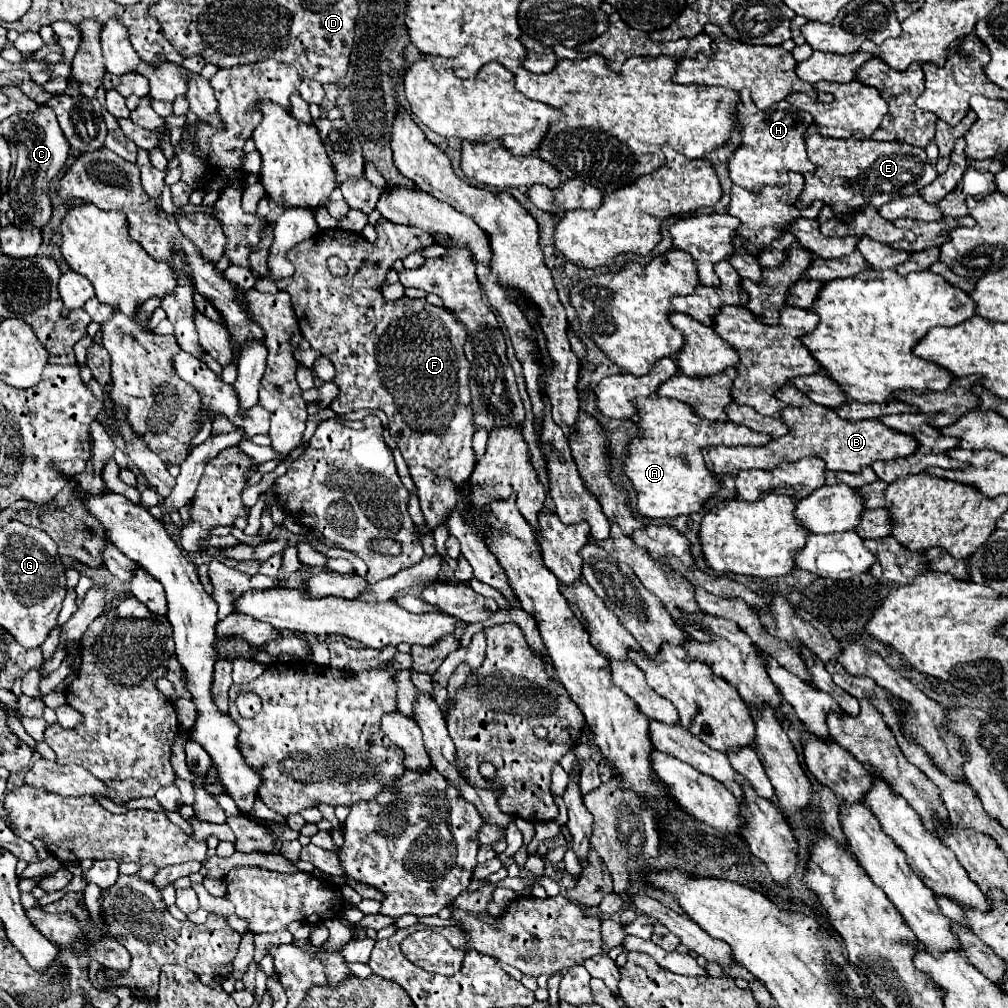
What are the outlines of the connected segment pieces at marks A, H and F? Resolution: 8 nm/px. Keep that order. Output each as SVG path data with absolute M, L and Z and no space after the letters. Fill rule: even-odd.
M649 396L645 400L633 400L637 404L637 434L627 444L627 454L621 460L623 462L623 474L633 482L633 488L637 492L637 510L645 518L673 518L681 514L699 512L701 504L717 494L721 490L721 484L713 478L713 474L705 468L705 462L701 458L701 450L707 446L763 446L771 440L767 434L757 434L741 424L733 422L713 422L699 418L687 404L679 400L669 400L661 396Z
M739 92L739 104L737 104L737 122L741 130L741 146L727 158L727 170L733 184L739 184L751 192L759 192L763 186L781 186L789 182L787 172L811 172L815 170L815 164L809 160L805 150L803 134L807 126L813 124L813 118L809 112L797 110L787 100L781 100L773 104L773 108L759 110L755 104L751 104L749 96Z
M379 218L377 224L377 242L375 244L369 244L361 234L357 232L345 232L341 228L333 228L333 230L325 230L325 232L317 232L313 238L309 240L303 240L301 244L293 246L289 252L287 252L287 258L291 260L291 264L295 266L295 274L287 280L287 282L277 282L277 288L287 292L291 296L291 304L293 304L293 310L295 310L295 316L297 316L297 322L299 322L299 330L303 334L305 340L309 340L311 348L323 352L323 356L327 356L333 366L335 366L335 384L339 386L341 394L337 400L331 402L331 408L337 412L337 414L347 414L347 412L353 412L353 410L361 410L361 408L379 408L387 414L389 418L389 428L391 428L391 438L395 440L397 448L401 450L407 466L409 466L409 474L417 486L417 496L419 496L419 506L421 506L421 512L423 512L423 518L425 518L425 526L429 528L429 532L433 532L437 526L443 526L445 520L449 518L449 512L453 512L457 508L457 504L461 502L461 484L467 484L469 478L471 478L471 472L475 468L475 456L473 456L473 448L471 448L471 438L473 438L473 414L471 414L471 394L469 394L469 362L463 354L463 342L465 342L465 334L467 330L455 320L455 316L445 310L445 308L437 308L437 306L431 306L427 304L425 300L411 300L411 298L401 298L397 302L387 302L381 292L377 290L379 286L383 286L385 282L385 274L387 270L393 266L393 262L397 258L405 258L409 254L413 254L415 250L419 250L421 246L429 246L433 244L433 238L425 232L421 232L419 228L411 228L411 226L401 226L401 224L393 224L391 220L385 220L385 218ZM329 256L339 256L345 264L347 264L347 274L345 276L333 276L327 268L327 258Z

